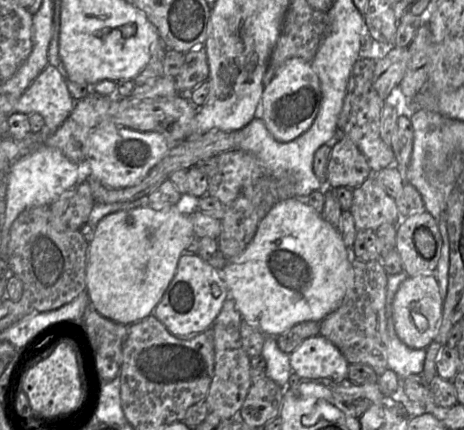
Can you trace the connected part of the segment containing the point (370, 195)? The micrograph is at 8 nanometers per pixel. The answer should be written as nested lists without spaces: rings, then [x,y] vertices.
[[[373,174],[353,189],[350,212],[354,217],[357,232],[376,231],[385,223],[398,225],[402,219],[396,200],[385,192]]]

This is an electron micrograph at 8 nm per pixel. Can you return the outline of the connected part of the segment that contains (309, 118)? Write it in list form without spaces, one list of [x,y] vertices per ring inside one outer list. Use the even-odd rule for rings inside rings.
[[[301,58],[287,60],[265,86],[262,99],[264,124],[279,142],[290,142],[301,136],[312,125],[321,103],[319,78],[312,64]]]

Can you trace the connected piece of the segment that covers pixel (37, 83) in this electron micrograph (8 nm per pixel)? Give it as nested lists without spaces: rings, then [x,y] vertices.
[[[47,65],[12,108],[13,113],[40,114],[48,131],[55,131],[75,105],[62,70]]]

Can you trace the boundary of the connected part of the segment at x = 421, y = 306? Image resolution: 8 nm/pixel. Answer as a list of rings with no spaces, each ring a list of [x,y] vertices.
[[[434,274],[408,276],[399,286],[393,301],[393,321],[398,338],[413,349],[426,349],[437,336],[443,314],[443,299]]]

